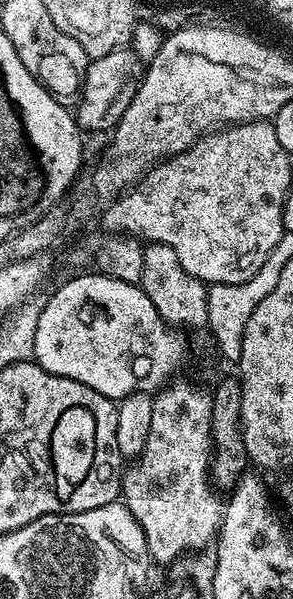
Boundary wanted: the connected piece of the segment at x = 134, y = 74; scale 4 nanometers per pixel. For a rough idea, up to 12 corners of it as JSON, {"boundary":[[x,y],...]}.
{"boundary":[[134,49],[90,59],[78,125],[114,131],[138,92]]}

